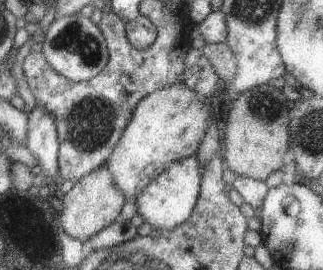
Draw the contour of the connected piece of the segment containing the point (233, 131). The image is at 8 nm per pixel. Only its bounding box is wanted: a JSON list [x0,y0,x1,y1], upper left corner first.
[223,82,292,181]

